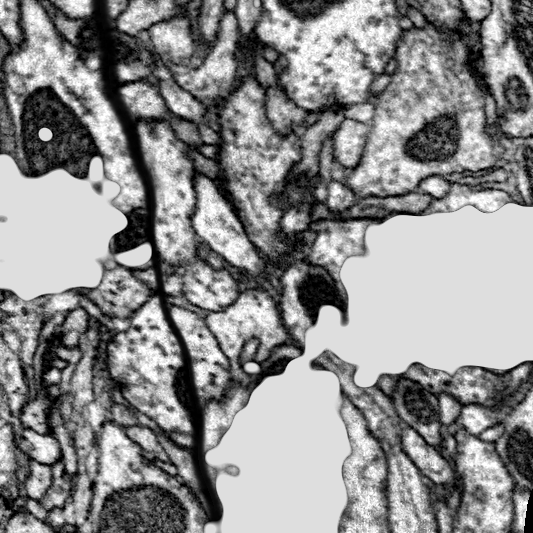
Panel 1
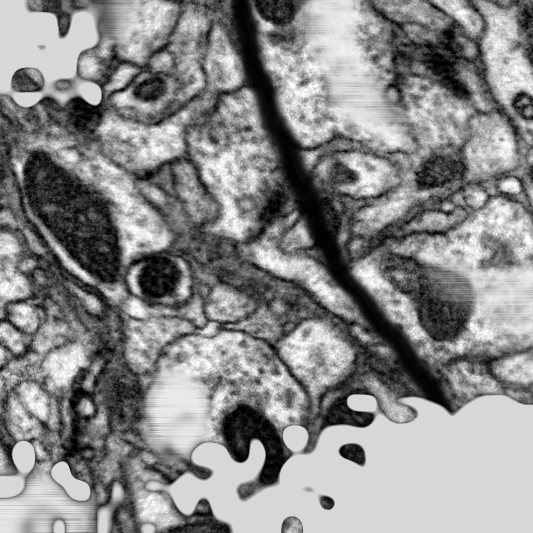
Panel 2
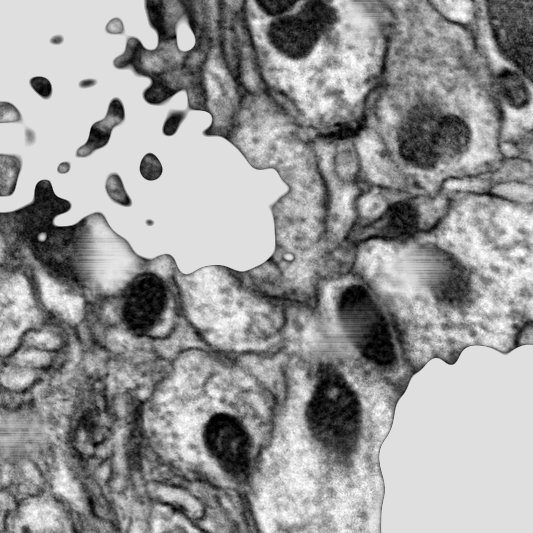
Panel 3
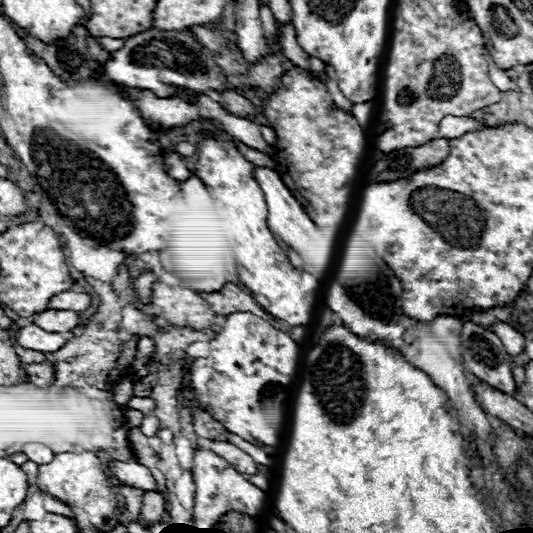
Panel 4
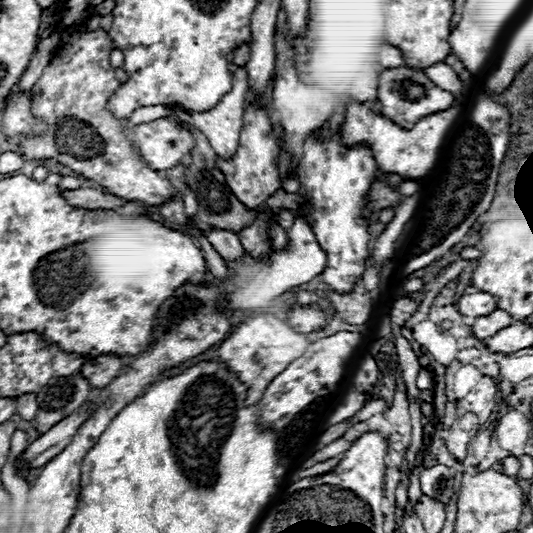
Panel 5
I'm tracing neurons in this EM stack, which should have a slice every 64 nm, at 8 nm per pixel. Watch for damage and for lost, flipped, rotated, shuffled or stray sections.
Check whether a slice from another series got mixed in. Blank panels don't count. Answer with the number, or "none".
none

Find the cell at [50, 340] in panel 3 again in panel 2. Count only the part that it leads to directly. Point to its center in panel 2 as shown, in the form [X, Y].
[25, 319]

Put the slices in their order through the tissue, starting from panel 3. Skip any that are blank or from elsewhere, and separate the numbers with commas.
3, 4, 1, 5, 2

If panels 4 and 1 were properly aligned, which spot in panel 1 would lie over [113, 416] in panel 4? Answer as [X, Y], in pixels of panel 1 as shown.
[39, 384]

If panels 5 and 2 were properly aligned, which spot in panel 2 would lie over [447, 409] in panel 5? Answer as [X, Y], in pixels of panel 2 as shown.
[60, 439]

